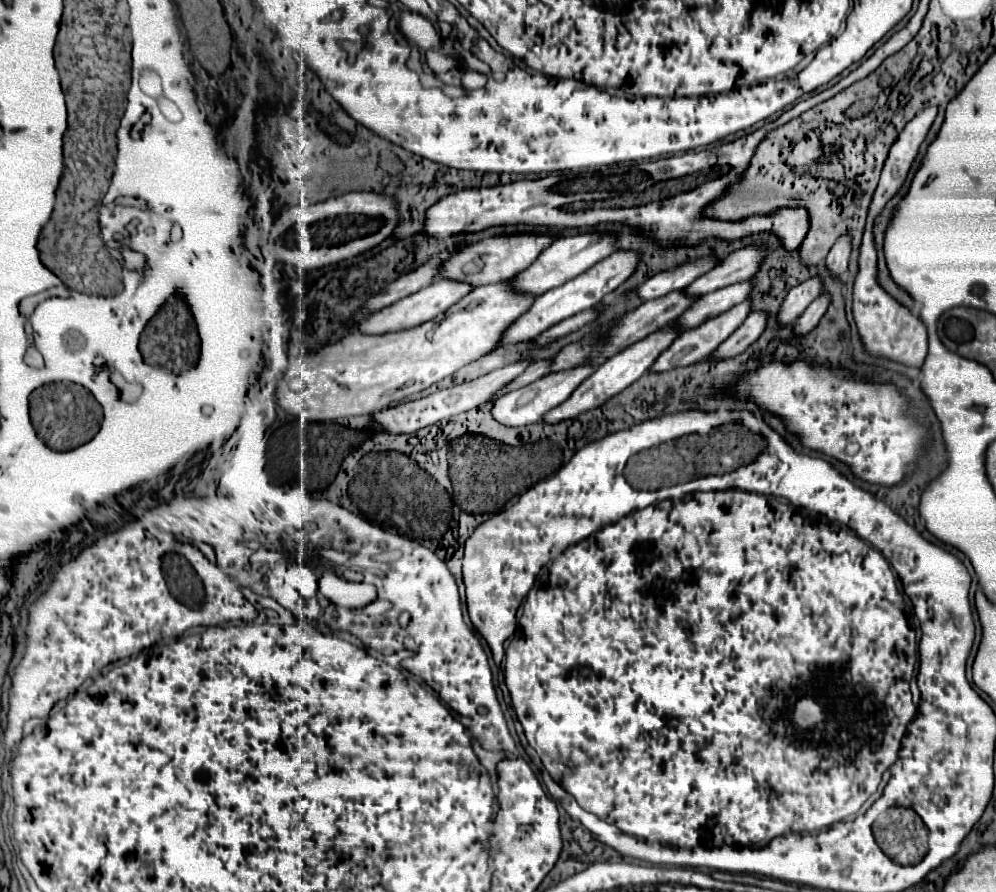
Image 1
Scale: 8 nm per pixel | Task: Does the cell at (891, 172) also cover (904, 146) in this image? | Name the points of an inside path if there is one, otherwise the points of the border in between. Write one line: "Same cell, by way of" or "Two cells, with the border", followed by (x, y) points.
Same cell, by way of (892, 159)

